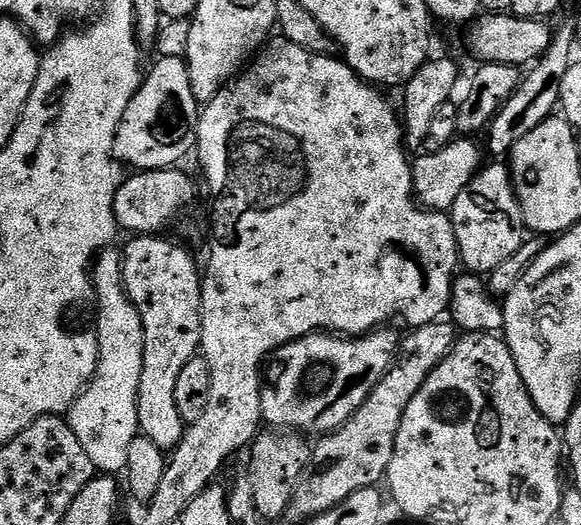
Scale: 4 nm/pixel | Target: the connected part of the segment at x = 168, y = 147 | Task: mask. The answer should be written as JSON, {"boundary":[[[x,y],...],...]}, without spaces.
{"boundary":[[[160,57],[156,61],[126,107],[114,139],[113,158],[139,172],[172,169],[198,143],[201,106],[193,94],[186,61],[179,57]]]}

